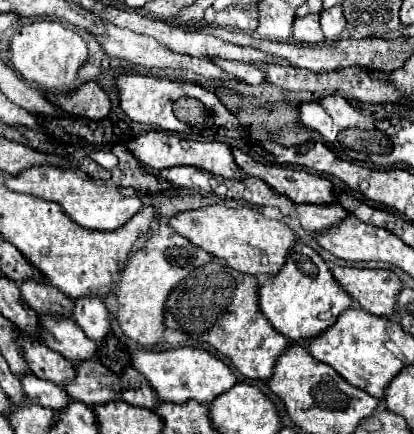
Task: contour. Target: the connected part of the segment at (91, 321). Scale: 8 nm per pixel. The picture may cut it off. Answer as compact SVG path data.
M84 297L76 301L74 321L96 343L102 343L110 333L110 313L100 297Z

